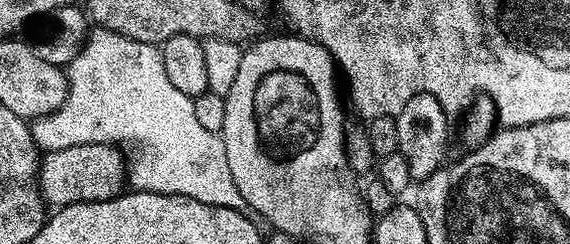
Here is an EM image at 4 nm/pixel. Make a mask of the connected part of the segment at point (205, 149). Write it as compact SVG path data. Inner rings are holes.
M95 27L65 73L68 85L65 102L52 114L30 124L30 133L43 153L81 144L112 144L128 150L128 184L135 192L196 198L196 202L224 206L237 212L247 211L240 190L236 190L236 182L232 182L232 170L228 170L228 154L221 135L204 130L196 119L193 99L180 94L180 90L172 86L168 73L164 71L159 45L136 42L107 28Z

